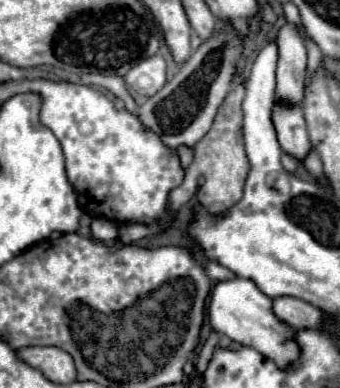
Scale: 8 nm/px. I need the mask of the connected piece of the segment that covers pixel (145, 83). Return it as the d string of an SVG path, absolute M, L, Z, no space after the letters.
M158 54L138 62L126 74L126 84L142 96L154 96L154 92L158 92L164 86L164 82L166 82L166 62Z

